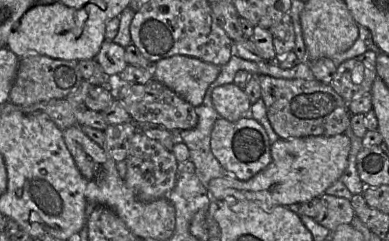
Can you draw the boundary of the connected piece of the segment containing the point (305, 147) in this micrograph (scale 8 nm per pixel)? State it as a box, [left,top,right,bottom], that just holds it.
[207,134,351,206]

